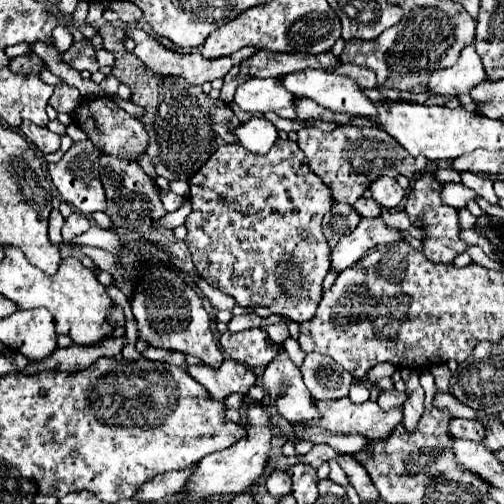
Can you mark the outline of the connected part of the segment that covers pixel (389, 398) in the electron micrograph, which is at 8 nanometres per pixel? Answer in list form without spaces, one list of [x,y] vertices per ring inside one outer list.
[[[396,389],[392,391],[380,391],[378,401],[376,401],[382,409],[392,409],[392,407],[400,407],[404,405],[404,393],[398,393]]]

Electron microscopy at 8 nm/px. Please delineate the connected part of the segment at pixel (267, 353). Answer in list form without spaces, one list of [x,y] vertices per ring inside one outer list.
[[[260,327],[246,329],[240,333],[224,331],[220,335],[219,343],[228,353],[228,357],[248,367],[266,367],[280,353],[280,347],[274,345],[268,333]]]

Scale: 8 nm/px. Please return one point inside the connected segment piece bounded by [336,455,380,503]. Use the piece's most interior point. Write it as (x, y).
(358, 476)

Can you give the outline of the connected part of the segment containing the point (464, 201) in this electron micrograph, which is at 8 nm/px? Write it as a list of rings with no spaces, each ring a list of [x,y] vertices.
[[[446,183],[442,189],[442,201],[446,205],[452,205],[454,209],[464,209],[470,201],[476,199],[476,193],[464,185],[456,183]]]

